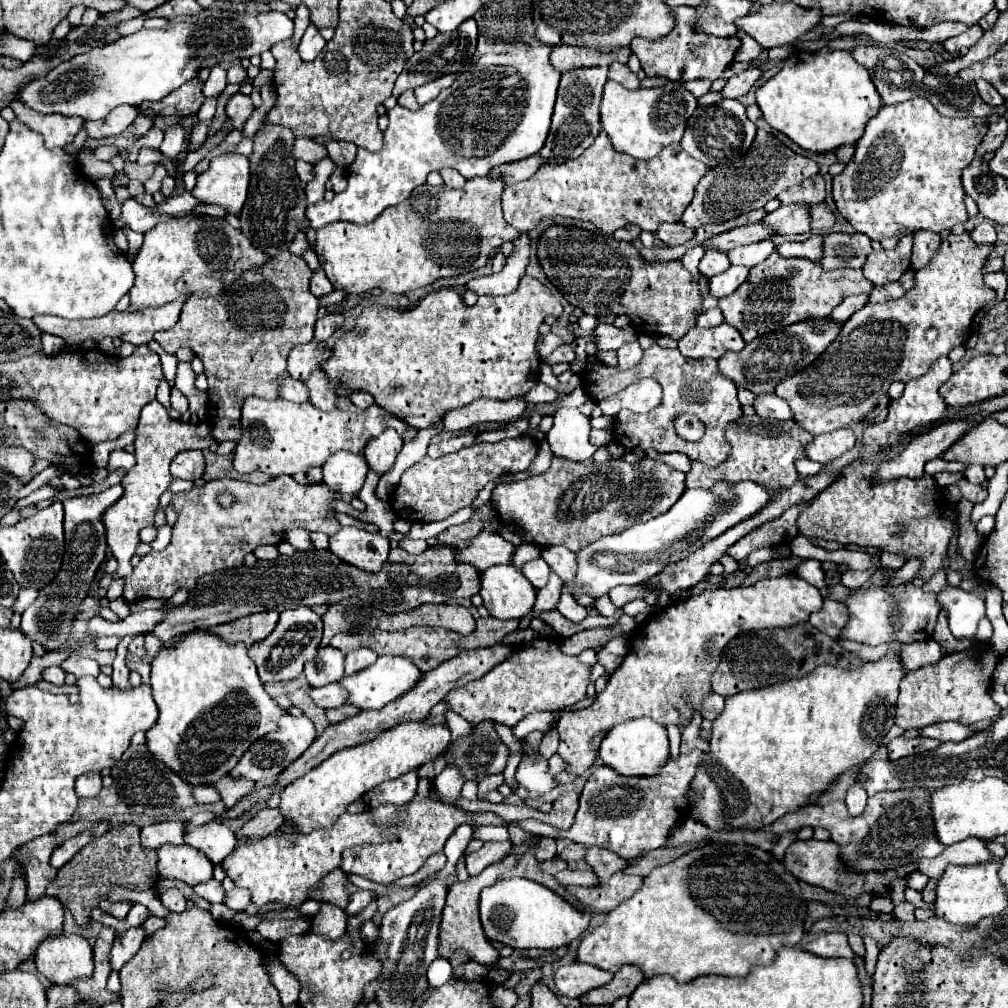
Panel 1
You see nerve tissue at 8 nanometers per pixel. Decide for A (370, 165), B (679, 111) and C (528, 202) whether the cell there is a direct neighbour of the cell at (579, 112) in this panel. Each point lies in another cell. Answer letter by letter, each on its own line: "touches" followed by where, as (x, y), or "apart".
A: touches (552, 114)
B: touches (600, 104)
C: touches (575, 157)

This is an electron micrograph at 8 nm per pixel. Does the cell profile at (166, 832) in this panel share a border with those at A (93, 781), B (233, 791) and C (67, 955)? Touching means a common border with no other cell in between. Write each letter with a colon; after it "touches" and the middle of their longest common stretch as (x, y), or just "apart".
A: apart
B: apart
C: apart

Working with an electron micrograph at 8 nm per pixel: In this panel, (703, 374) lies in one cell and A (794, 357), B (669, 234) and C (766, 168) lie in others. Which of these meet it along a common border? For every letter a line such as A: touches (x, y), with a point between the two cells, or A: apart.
A: touches (726, 374)
B: apart
C: apart

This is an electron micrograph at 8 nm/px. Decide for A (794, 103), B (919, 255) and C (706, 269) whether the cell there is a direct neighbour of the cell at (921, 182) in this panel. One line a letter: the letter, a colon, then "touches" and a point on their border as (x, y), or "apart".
A: touches (867, 123)
B: touches (927, 230)
C: apart

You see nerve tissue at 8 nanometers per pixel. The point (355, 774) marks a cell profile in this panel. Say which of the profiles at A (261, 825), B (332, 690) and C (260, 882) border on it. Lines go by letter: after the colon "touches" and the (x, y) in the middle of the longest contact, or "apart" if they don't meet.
A: touches (282, 813)
B: apart
C: touches (321, 826)

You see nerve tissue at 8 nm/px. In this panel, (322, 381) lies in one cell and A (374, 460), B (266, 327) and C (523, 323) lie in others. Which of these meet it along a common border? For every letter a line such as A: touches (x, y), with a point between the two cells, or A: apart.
A: apart
B: apart
C: touches (330, 381)

